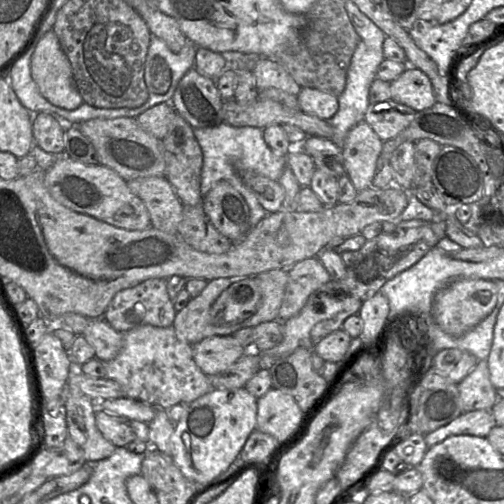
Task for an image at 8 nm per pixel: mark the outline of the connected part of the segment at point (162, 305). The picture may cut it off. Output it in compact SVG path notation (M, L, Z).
M151 278L134 287L119 291L107 306L103 319L121 333L146 324L155 327L172 326L176 310L168 296L165 280Z

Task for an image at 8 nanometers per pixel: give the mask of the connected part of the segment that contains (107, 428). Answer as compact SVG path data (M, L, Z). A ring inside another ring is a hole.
M97 409L95 424L102 435L115 447L125 447L134 440L149 443L148 423Z

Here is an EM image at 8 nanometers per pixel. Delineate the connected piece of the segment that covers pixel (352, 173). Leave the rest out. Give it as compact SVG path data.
M364 120L348 132L343 145L343 165L357 191L372 186L383 144Z

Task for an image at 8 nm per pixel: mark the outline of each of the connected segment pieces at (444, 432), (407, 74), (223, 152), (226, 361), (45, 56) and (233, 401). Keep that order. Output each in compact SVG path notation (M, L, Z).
M492 410L463 412L447 425L425 434L424 439L429 448L450 436L471 435L487 438L494 426L496 421Z
M408 65L405 71L391 82L391 100L422 111L436 103L429 77L420 69Z
M221 123L215 127L193 128L194 136L203 155L200 175L200 195L203 198L219 181L228 182L246 201L249 208L249 228L256 226L267 212L255 194L242 182L241 172L255 172L268 179L278 181L286 167L285 155L278 155L269 148L263 138L263 129L257 127L233 127Z
M215 335L192 345L194 361L207 376L224 372L246 351L233 335Z
M53 30L40 39L31 58L31 75L41 94L53 105L74 110L83 104L71 64Z
M244 387L211 389L187 405L171 436L171 457L182 474L197 485L223 474L239 456L257 426L257 398Z

